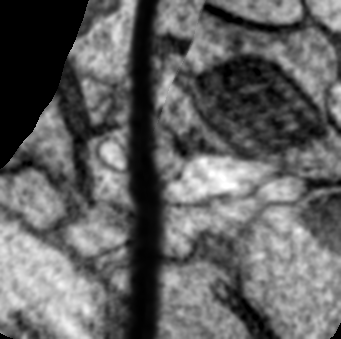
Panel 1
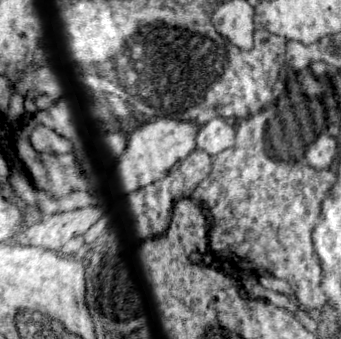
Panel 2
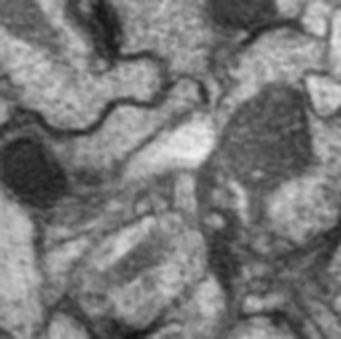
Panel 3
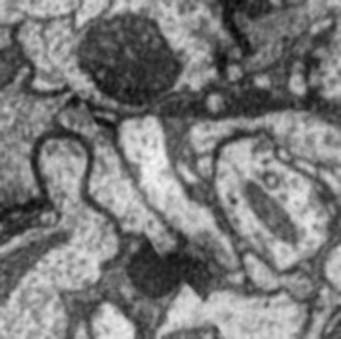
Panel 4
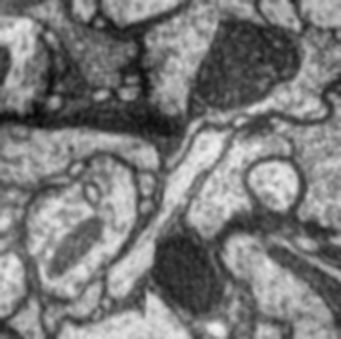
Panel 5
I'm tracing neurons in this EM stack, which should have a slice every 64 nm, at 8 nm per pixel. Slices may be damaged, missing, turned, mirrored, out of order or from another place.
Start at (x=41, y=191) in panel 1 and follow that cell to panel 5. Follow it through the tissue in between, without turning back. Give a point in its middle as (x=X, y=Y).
(x=3, y=287)

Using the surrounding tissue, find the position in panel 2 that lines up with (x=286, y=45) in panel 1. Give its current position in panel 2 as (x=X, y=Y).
(x=161, y=0)

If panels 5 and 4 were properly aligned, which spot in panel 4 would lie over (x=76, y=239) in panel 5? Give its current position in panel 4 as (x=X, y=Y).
(x=284, y=223)

